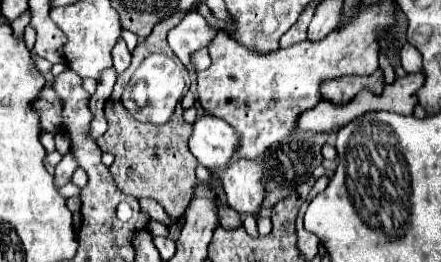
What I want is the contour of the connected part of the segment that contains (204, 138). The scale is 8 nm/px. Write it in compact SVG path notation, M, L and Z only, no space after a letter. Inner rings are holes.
M204 114L196 118L194 132L190 136L190 152L196 156L200 164L204 164L214 178L220 180L226 202L232 210L238 214L250 214L250 216L262 216L262 202L266 198L266 184L264 184L264 162L262 158L240 158L236 162L230 162L236 150L240 148L240 136L238 132L224 120L214 118L210 114Z

